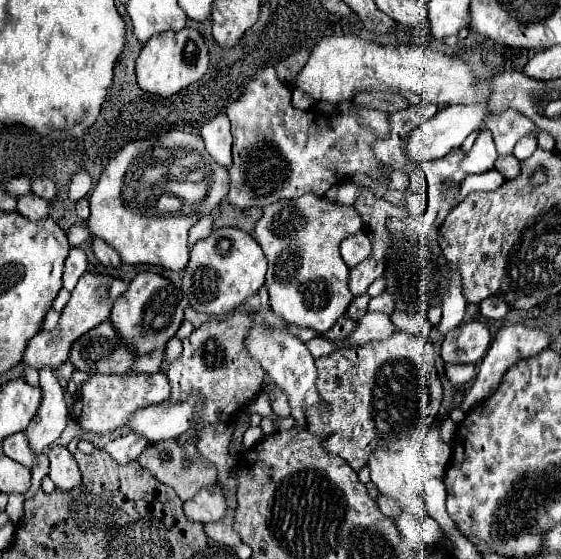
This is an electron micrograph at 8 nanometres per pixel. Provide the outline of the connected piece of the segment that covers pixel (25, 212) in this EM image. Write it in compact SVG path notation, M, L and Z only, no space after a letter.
M26 194L18 198L18 212L30 220L42 220L48 218L48 202L42 198L36 198L36 194Z

